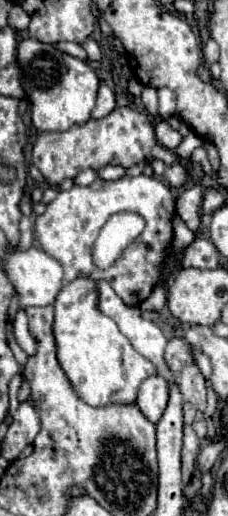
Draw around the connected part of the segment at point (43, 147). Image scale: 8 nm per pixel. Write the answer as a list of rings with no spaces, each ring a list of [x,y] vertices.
[[[129,106],[115,108],[101,120],[89,120],[81,126],[73,126],[67,132],[41,132],[33,144],[33,164],[41,170],[47,184],[57,188],[65,178],[75,178],[81,170],[99,170],[107,164],[121,164],[131,168],[147,156],[163,160],[167,166],[179,162],[179,156],[157,144],[155,130],[147,114],[135,112]]]

